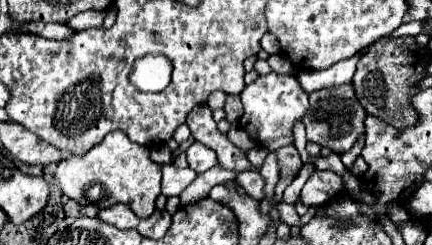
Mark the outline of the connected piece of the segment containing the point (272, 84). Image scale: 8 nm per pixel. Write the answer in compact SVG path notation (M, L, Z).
M269 73L261 75L255 83L245 85L241 91L243 101L243 115L239 119L239 127L249 133L249 137L257 145L267 145L281 137L293 135L293 125L305 117L305 109L309 109L309 93L305 93L293 75L279 75Z

